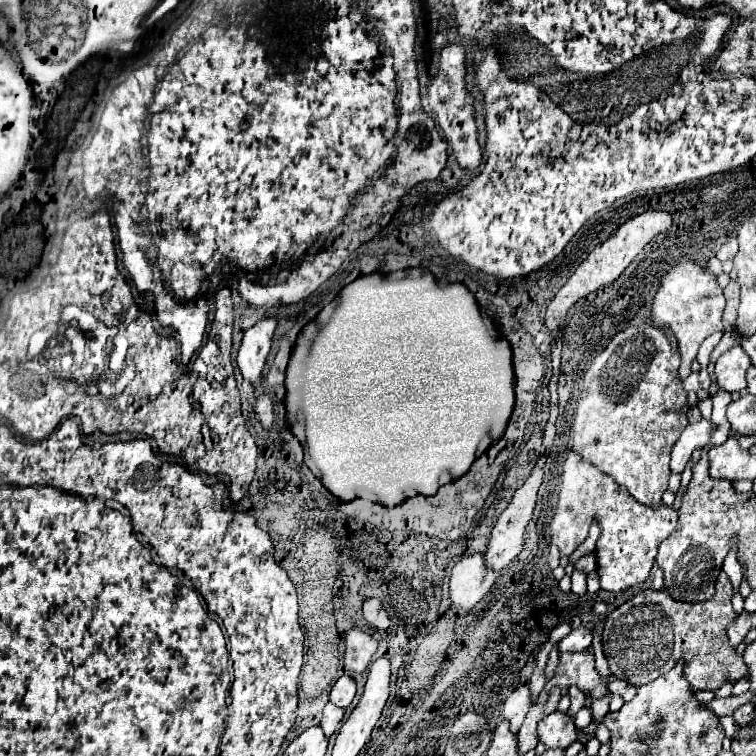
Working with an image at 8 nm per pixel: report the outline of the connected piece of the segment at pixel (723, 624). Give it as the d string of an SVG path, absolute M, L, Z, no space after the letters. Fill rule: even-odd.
M723 571L715 589L715 597L703 603L679 603L665 589L647 589L611 611L603 627L603 651L612 675L639 687L665 675L683 659L691 687L715 691L727 675L731 681L745 677L745 661L741 661L741 655L729 645L727 637L727 625L735 619L735 611L731 607L731 581Z

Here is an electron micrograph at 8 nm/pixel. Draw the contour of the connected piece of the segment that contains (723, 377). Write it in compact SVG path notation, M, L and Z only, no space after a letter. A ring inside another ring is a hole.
M737 345L717 359L717 363L715 363L717 383L729 393L743 391L747 387L745 373L749 367L751 367L749 355L741 349L740 345Z

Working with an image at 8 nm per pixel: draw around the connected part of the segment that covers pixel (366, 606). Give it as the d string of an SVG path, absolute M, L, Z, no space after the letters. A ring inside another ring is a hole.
M367 599L363 603L363 615L365 615L367 623L373 625L375 629L387 629L391 625L391 621L389 621L379 599Z

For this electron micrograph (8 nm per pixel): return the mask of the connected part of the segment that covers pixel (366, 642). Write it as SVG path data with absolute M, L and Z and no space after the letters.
M351 629L347 631L345 645L345 669L349 673L365 671L371 665L373 655L377 651L377 639L365 631Z

